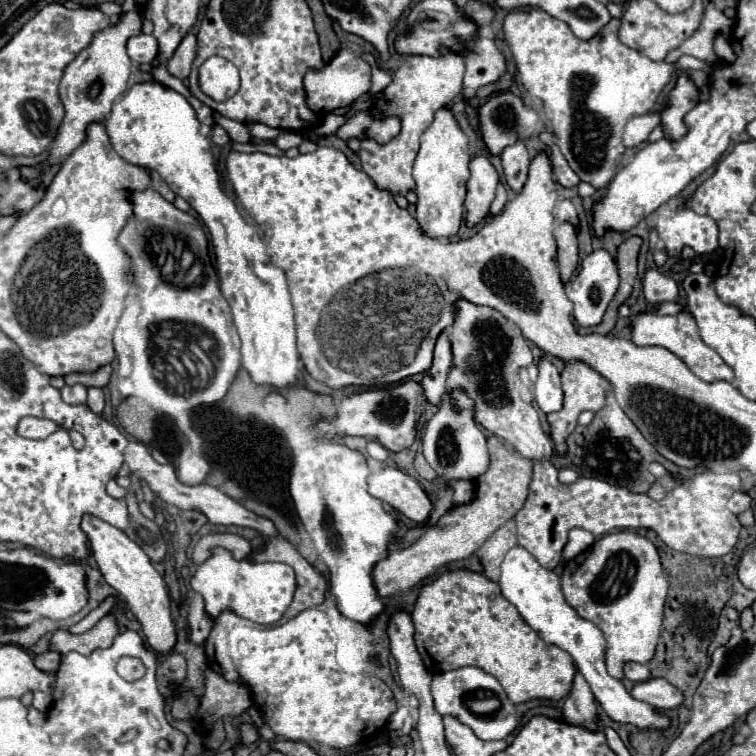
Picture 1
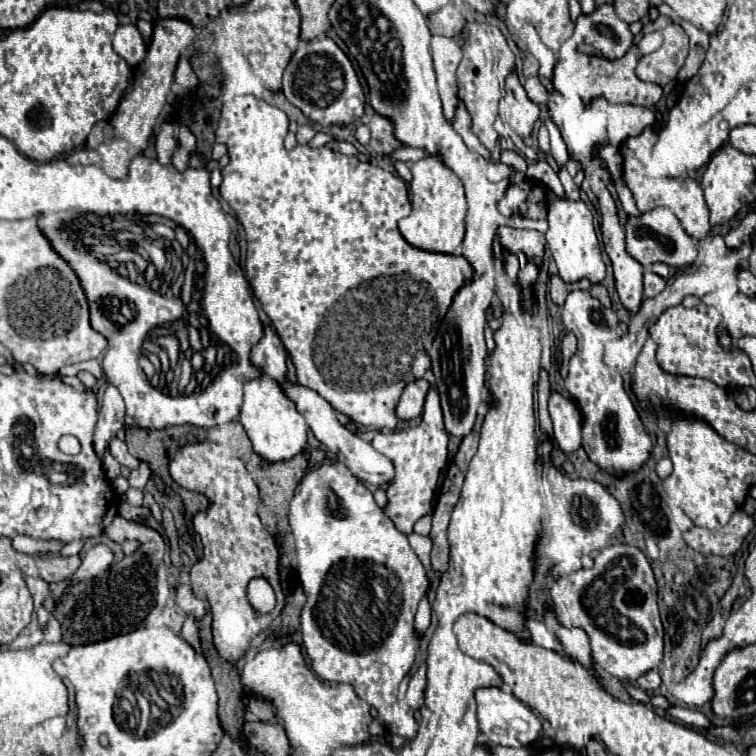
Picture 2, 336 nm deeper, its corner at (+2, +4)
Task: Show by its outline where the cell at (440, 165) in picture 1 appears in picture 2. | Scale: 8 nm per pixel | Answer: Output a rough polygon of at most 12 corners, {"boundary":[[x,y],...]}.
{"boundary":[[437,156],[415,162],[401,236],[453,254],[465,236],[461,180]]}

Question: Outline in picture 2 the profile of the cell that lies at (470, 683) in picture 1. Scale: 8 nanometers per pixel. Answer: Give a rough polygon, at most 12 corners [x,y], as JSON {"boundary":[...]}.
{"boundary":[[479,688],[479,730],[489,744],[531,746],[535,712],[501,688]]}

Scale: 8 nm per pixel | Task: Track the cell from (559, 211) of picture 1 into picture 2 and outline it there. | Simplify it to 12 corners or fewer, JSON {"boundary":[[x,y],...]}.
{"boundary":[[585,202],[549,206],[547,244],[567,284],[605,278]]}

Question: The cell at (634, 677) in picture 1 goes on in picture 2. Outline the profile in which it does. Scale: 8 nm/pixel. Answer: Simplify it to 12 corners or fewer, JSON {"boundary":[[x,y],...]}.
{"boundary":[[649,670],[635,684],[645,692],[661,686],[657,670]]}

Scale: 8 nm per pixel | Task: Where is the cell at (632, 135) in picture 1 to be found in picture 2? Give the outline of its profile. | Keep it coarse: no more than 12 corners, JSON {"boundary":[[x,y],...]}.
{"boundary":[[609,106],[609,144],[637,136],[655,122],[643,106]]}

